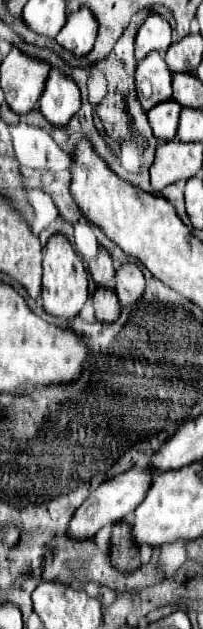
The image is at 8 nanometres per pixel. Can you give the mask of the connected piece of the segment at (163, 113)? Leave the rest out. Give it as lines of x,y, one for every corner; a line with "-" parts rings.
166,101
158,103
148,111
148,121
152,127
152,133
158,141
172,141
176,135
176,123
180,115
180,105
176,101

